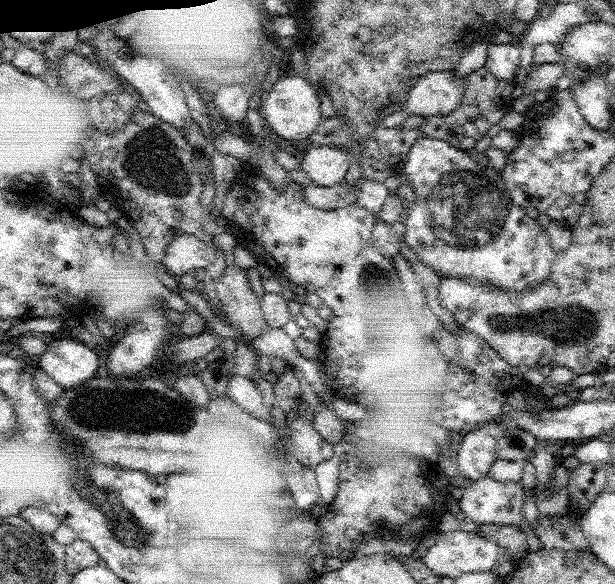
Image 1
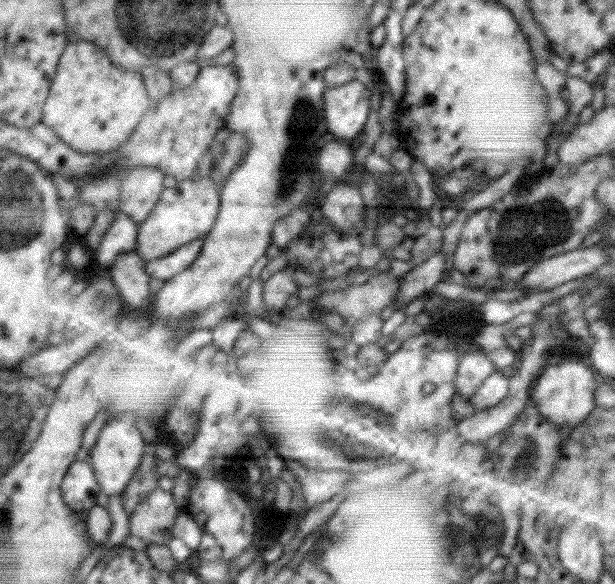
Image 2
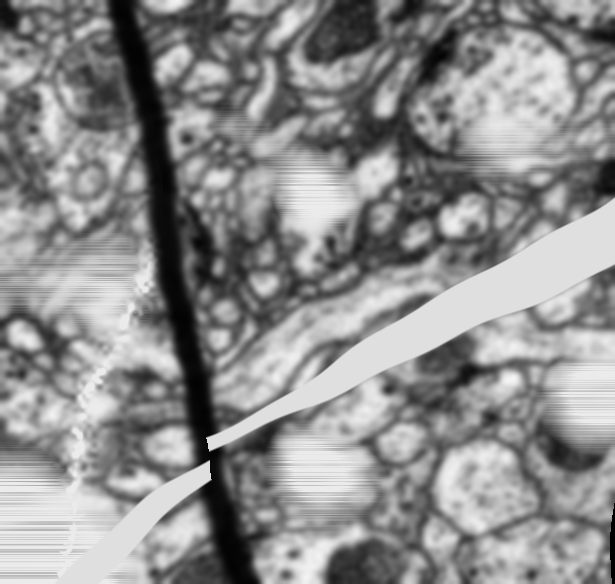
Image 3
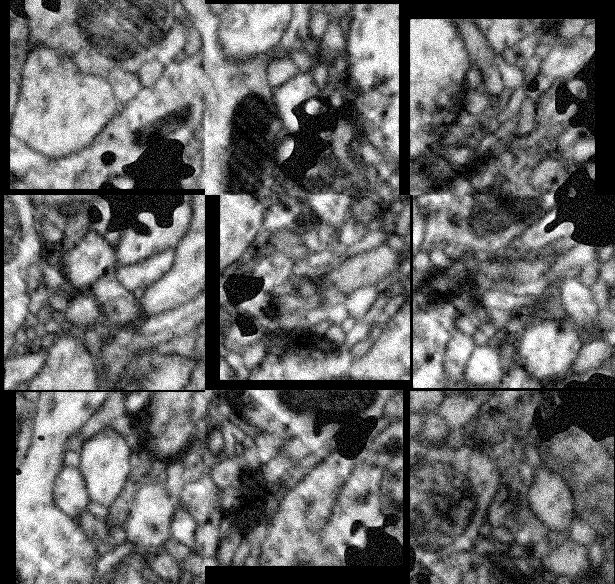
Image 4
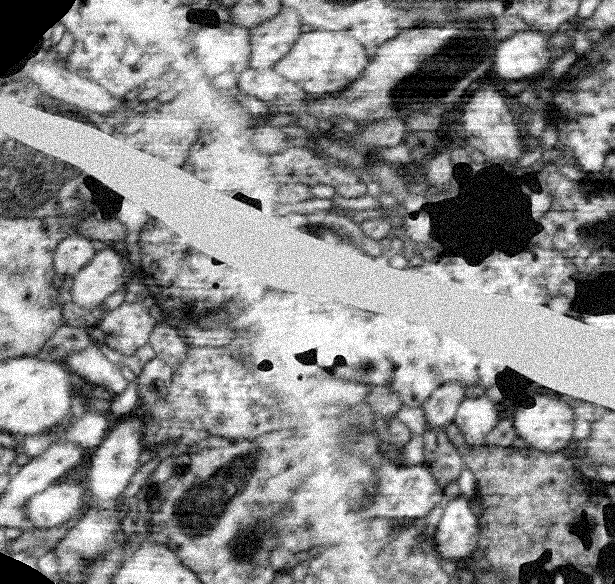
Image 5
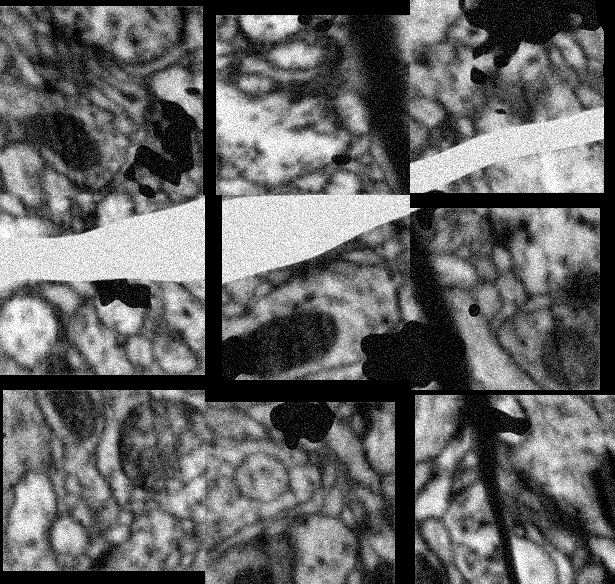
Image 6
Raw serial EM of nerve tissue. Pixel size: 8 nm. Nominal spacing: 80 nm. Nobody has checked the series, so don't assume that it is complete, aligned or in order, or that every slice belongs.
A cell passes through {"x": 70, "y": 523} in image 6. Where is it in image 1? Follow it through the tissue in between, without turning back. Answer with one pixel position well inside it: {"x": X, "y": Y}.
{"x": 503, "y": 60}

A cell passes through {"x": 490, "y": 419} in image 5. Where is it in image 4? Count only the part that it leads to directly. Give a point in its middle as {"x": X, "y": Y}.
{"x": 485, "y": 368}

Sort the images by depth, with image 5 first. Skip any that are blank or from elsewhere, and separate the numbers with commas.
5, 1, 4, 2, 3, 6

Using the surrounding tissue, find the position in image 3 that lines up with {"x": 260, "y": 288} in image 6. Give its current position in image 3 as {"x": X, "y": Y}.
{"x": 194, "y": 194}

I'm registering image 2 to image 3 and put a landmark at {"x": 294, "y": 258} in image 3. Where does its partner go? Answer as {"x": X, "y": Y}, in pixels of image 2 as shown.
{"x": 296, "y": 269}

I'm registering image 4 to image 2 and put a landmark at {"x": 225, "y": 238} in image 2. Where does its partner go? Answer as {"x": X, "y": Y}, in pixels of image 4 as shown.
{"x": 199, "y": 240}

